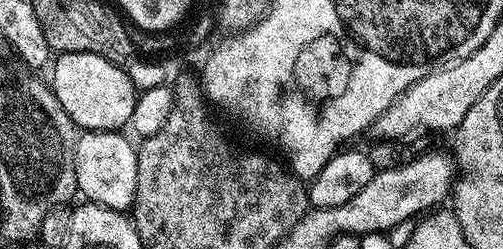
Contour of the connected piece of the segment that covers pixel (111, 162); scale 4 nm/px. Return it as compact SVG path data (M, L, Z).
M83 131L75 140L75 185L84 200L126 212L137 193L136 144L119 131Z

